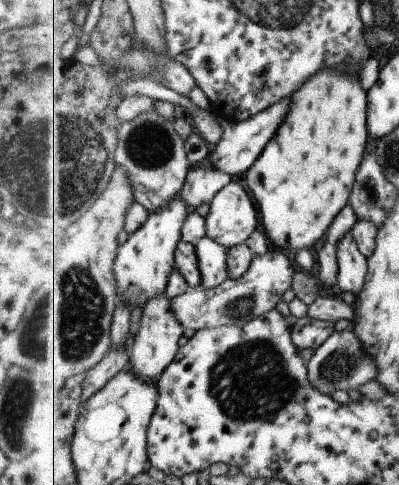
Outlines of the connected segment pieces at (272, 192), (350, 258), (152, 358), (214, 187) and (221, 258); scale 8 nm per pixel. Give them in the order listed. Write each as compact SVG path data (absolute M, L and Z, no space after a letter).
M338 68L324 69L319 72L319 76L315 76L315 80L309 80L303 88L299 88L299 92L295 96L295 108L291 108L291 116L287 118L287 124L283 124L279 128L278 135L267 146L263 155L255 162L254 167L250 169L245 175L245 183L248 188L251 188L252 196L255 196L256 204L259 204L259 215L262 219L262 229L264 230L268 240L271 242L271 247L277 249L288 250L296 253L298 250L306 248L313 250L325 240L326 234L330 231L330 227L334 221L338 219L341 212L350 204L351 194L354 191L354 185L358 177L359 168L366 156L367 140L369 140L368 130L368 92L362 88L360 76L347 76L348 73L339 74Z
M351 231L338 245L338 270L337 287L359 297L368 278L368 259L360 252Z
M166 294L158 295L141 306L140 328L134 336L133 348L130 352L129 370L156 385L163 372L175 361L181 348L179 338L183 336L184 329L174 312L172 300Z
M201 161L191 166L181 193L181 199L191 210L194 210L203 202L210 204L213 198L233 180L234 178L229 174Z
M204 237L197 245L199 267L202 273L202 286L213 289L224 284L229 276L229 249L211 237Z

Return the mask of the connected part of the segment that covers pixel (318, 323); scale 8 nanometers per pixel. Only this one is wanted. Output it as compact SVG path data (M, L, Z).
M305 315L291 327L291 333L292 340L299 349L309 348L315 352L331 339L335 333L335 326L331 322Z

